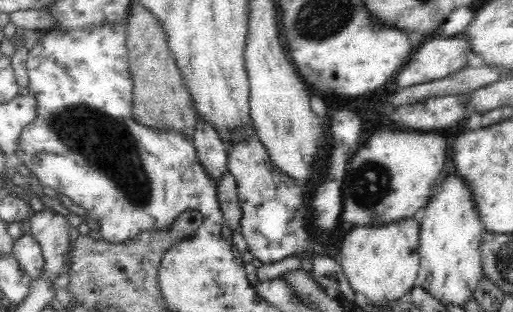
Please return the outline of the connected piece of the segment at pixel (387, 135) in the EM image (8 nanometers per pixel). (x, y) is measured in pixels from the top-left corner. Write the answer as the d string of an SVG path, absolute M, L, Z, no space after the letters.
M381 130L373 134L365 146L361 146L347 164L346 178L342 186L342 214L339 222L350 224L351 228L359 225L390 225L392 221L400 221L412 217L417 210L427 206L429 194L445 168L447 160L447 140L443 136L429 132L411 130Z

